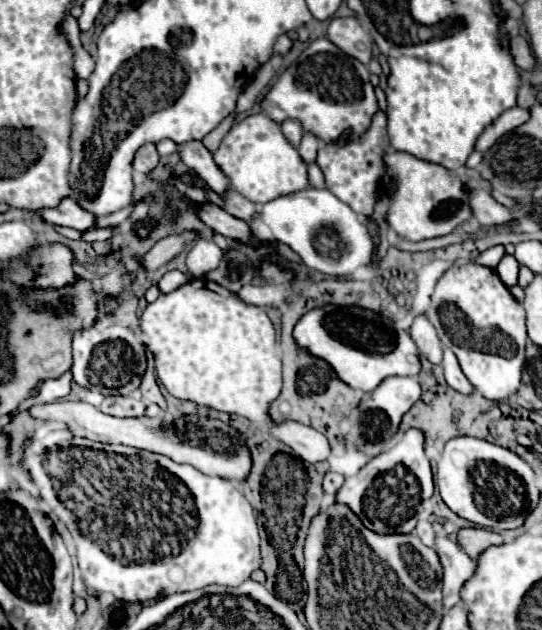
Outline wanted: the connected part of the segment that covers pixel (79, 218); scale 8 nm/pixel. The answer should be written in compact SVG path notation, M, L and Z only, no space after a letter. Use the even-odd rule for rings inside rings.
M63 198L57 208L43 208L43 210L37 210L35 214L49 224L71 226L81 232L91 230L93 220L95 220L89 212L83 212L83 208L79 208L79 204L75 204L75 200L71 198Z

